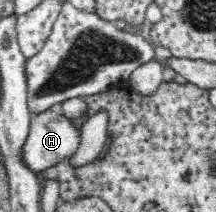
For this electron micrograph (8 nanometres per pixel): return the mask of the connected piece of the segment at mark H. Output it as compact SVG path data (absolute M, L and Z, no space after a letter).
M48 109L32 115L29 137L24 145L23 157L28 167L38 173L70 160L83 143L82 131L77 129L72 120L67 119L57 109Z

